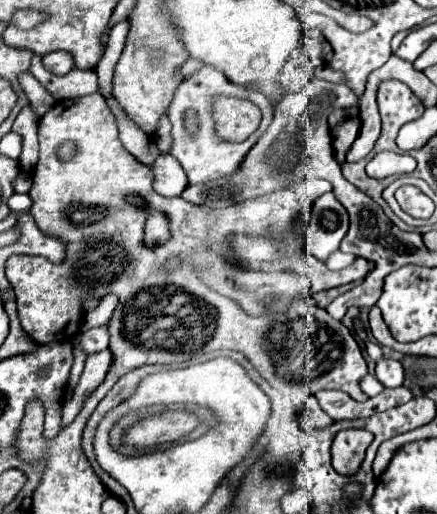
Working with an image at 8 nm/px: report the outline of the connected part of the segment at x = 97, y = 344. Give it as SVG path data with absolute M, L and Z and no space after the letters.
M99 326L99 328L91 328L91 330L85 330L85 332L79 332L71 344L75 348L81 348L87 356L89 354L97 354L101 350L107 350L109 348L109 332L107 332L107 326Z

